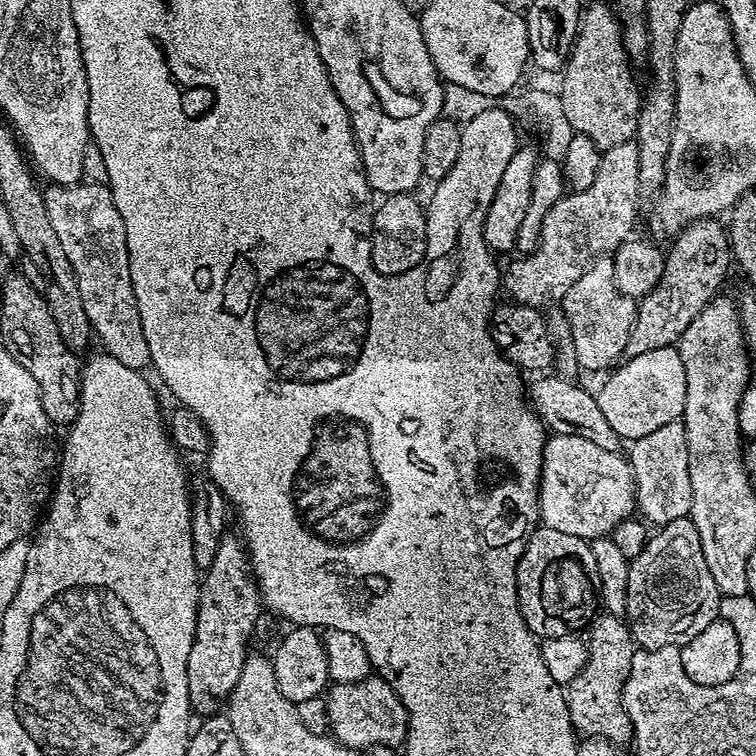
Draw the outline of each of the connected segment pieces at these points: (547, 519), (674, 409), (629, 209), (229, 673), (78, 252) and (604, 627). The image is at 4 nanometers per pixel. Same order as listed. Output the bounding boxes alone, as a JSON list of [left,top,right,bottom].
[[538,434,636,541],[598,346,686,441],[502,139,642,306],[186,534,260,717],[43,183,152,372],[564,614,633,746]]

